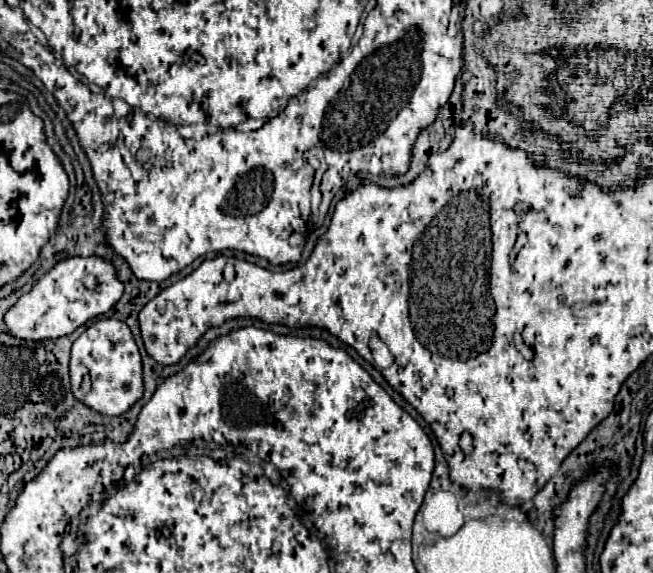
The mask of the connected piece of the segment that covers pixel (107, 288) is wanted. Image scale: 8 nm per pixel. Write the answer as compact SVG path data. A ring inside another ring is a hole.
M74 256L58 262L34 288L6 312L6 330L22 340L60 338L74 332L88 320L106 314L124 294L124 284L116 278L116 266L98 256Z

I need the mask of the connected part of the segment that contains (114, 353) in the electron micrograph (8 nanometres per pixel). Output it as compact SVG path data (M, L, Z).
M114 318L96 320L72 346L70 384L74 398L102 416L122 416L144 394L142 358L130 328Z

